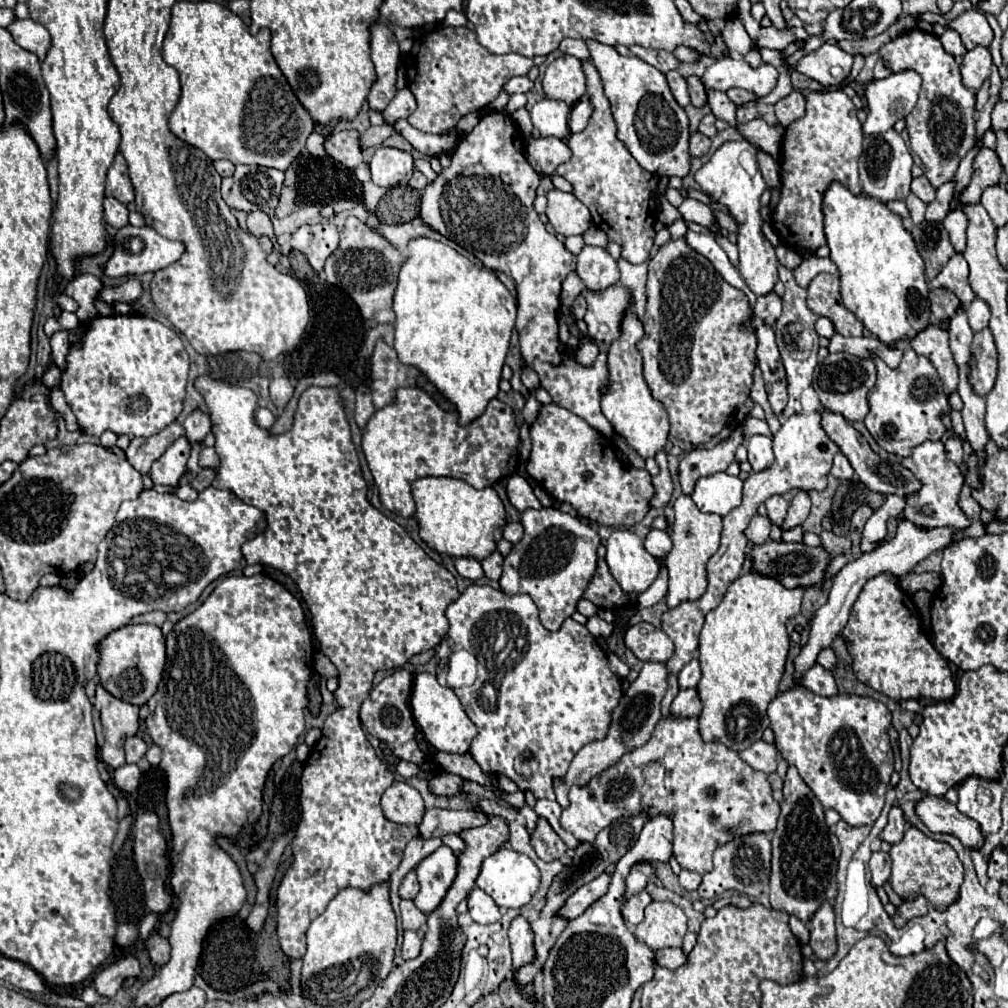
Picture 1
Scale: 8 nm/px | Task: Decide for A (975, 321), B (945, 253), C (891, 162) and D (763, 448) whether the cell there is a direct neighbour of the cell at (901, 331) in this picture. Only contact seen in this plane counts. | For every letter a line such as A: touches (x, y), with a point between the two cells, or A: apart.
A: apart
B: touches (919, 253)
C: touches (874, 198)
D: apart

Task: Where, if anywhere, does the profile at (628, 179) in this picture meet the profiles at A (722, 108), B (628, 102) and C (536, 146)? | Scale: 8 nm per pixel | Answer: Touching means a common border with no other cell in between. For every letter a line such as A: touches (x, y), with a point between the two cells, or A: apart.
A: apart
B: touches (616, 123)
C: touches (568, 159)

